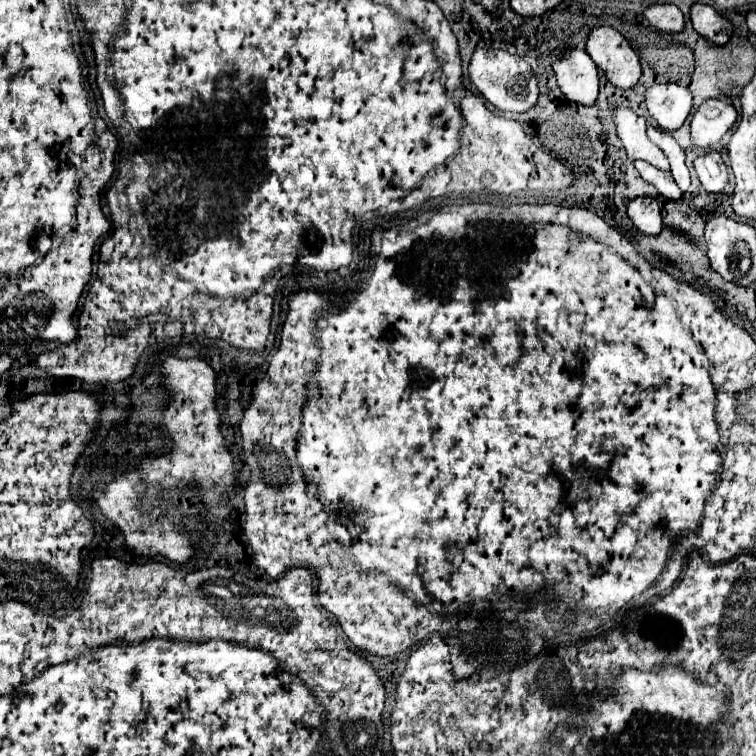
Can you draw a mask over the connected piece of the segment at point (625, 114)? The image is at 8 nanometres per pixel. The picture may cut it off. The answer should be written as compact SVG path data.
M617 106L611 112L611 120L617 120L617 136L623 142L631 160L645 160L655 168L669 172L669 160L661 148L657 148L645 134L645 118L629 108Z

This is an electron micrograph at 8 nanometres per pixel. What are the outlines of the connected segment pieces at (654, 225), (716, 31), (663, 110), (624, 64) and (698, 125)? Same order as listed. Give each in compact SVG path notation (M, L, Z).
M635 198L627 206L627 216L631 222L637 226L639 232L647 236L655 236L661 232L663 222L661 222L661 206L655 198Z
M693 4L691 6L691 22L693 22L693 28L705 36L709 42L717 44L717 46L723 46L727 44L727 40L731 38L733 34L733 26L731 22L721 16L715 8L711 6L705 6L705 4Z
M675 82L653 84L645 92L645 102L651 118L661 130L677 130L691 110L691 92Z
M611 26L595 28L587 34L585 42L587 54L605 72L607 80L617 88L633 88L641 78L639 56L627 42L623 34L619 34Z
M723 100L703 102L691 118L691 140L695 146L709 150L721 142L737 120L737 112Z

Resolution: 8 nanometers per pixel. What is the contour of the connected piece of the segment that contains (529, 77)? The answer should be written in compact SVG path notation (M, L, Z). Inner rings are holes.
M481 48L473 54L471 64L469 64L469 76L471 82L475 84L475 88L497 108L503 112L513 112L513 114L521 114L531 110L537 104L539 98L539 86L537 86L537 76L531 70L531 66L515 56L509 54L507 50L499 50L499 48Z

